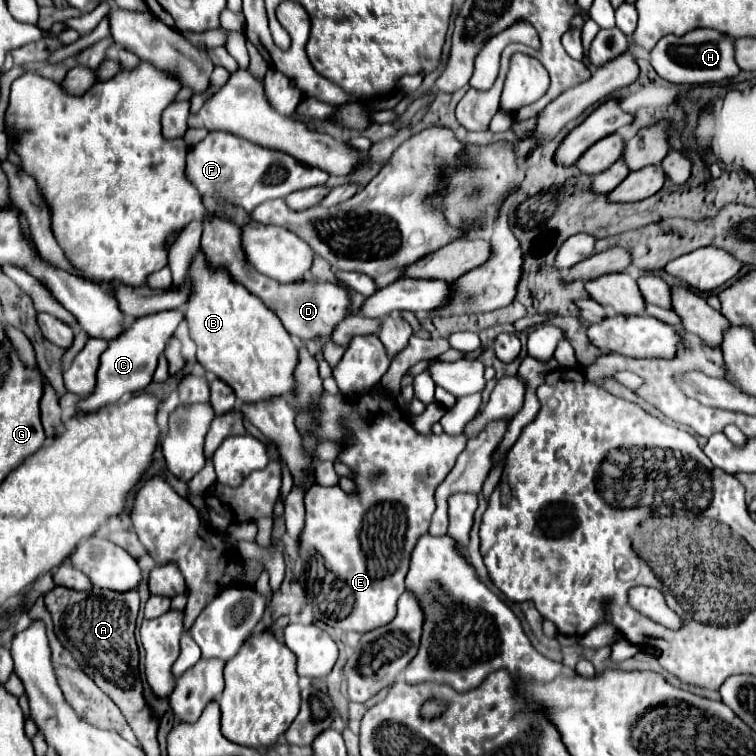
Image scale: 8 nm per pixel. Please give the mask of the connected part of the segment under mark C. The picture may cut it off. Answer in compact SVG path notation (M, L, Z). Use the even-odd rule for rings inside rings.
M162 311L154 315L144 315L136 319L130 327L126 327L118 337L108 341L108 349L100 357L100 367L96 375L96 387L90 395L78 401L76 413L94 413L102 407L114 405L120 399L142 391L150 381L158 365L158 357L166 347L166 341L174 335L178 323L182 321L182 313Z

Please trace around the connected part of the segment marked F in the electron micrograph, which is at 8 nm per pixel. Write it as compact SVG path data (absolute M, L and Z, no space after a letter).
M212 131L204 137L204 141L192 147L188 151L186 167L188 179L200 189L204 205L208 205L210 213L216 213L218 197L224 197L226 201L232 201L252 213L252 209L268 199L280 199L294 191L318 187L328 181L328 173L316 167L308 167L286 153L264 149L226 131Z

